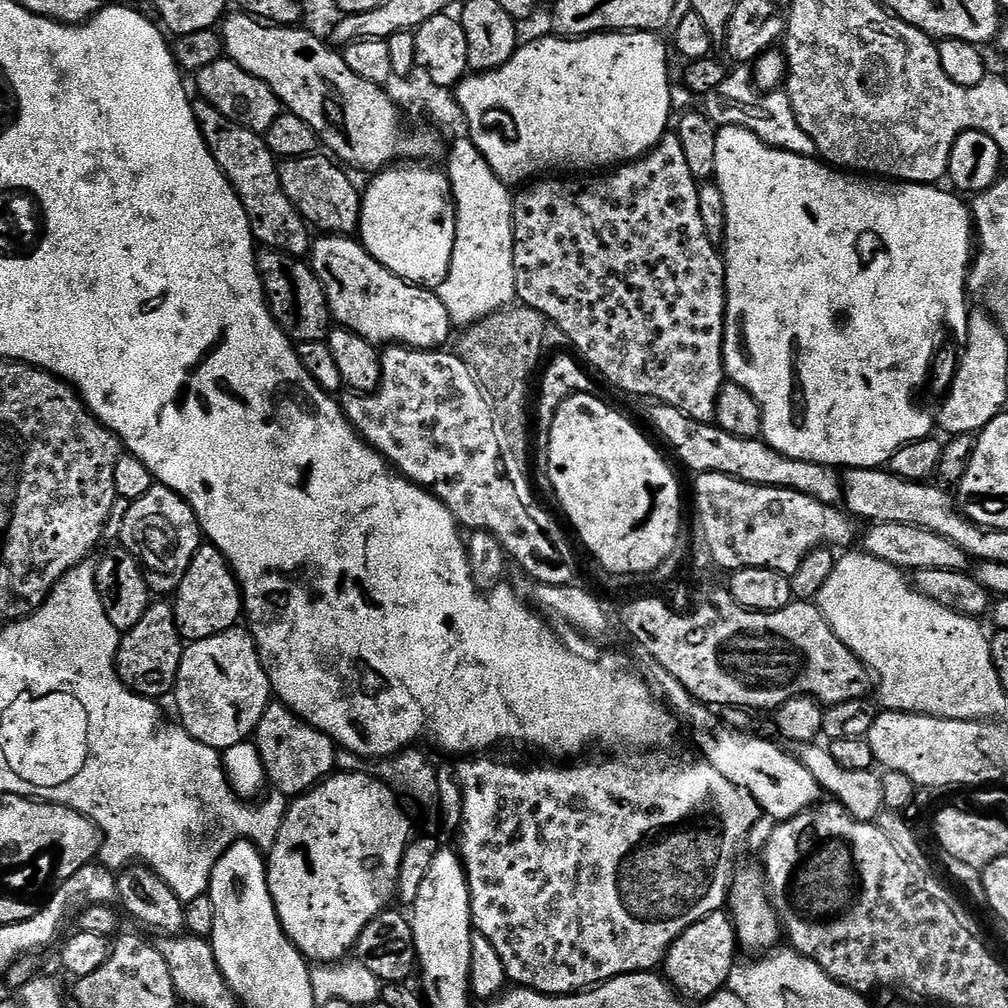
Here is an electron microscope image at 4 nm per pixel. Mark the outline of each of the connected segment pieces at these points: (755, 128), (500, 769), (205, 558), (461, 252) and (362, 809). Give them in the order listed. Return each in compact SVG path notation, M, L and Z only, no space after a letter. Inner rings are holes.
M733 67L723 82L706 96L706 102L706 115L716 126L745 128L771 148L781 148L799 156L809 155L810 148L805 143L808 135L806 130L802 130L802 126L798 126L798 118L794 114L794 106L787 91L761 92L754 83L753 73L747 67ZM788 135L792 135L796 140L788 140Z
M636 754L633 760L588 760L585 764L580 762L544 762L548 764L536 764L533 768L519 768L516 764L507 764L504 760L484 760L488 758L464 758L456 768L455 779L458 781L463 794L464 805L462 806L462 818L458 829L460 845L458 851L461 860L464 862L464 872L468 876L468 889L470 890L470 910L472 911L472 926L479 935L485 936L498 950L498 958L502 958L502 966L506 970L509 981L513 985L530 988L533 992L540 992L544 996L571 996L577 992L591 990L599 985L605 984L608 980L613 980L619 976L629 976L635 972L652 972L663 965L664 957L667 956L670 946L683 934L694 922L706 918L712 912L721 911L725 907L730 896L730 889L733 879L738 871L736 859L740 856L740 847L744 844L744 839L752 832L752 827L756 824L756 819L761 819L762 813L758 802L748 793L745 788L734 786L730 778L722 778L714 766L703 762L691 764L688 760L651 760L651 755Z
M201 543L194 562L190 562L190 570L186 570L186 578L182 578L174 593L174 607L176 625L181 637L188 642L222 634L241 623L244 598L240 591L240 581L232 565L212 544Z
M471 137L457 138L451 141L452 149L448 152L448 166L446 173L448 175L449 184L452 187L453 202L456 203L457 216L457 236L454 238L453 258L450 262L449 274L446 280L442 282L438 289L438 295L442 306L446 306L446 310L450 314L453 325L467 326L476 324L482 318L486 318L490 314L494 314L500 308L511 305L516 300L516 279L514 278L514 230L512 229L512 201L513 193L510 191L509 185L498 178L498 174L490 166L490 162L486 162L486 158L478 150L478 146L474 146Z
M341 772L328 777L327 780L317 784L310 792L302 796L295 797L288 805L288 812L284 816L284 821L280 827L278 838L274 842L272 851L267 853L267 871L269 892L273 896L274 906L277 910L277 916L285 930L285 934L292 940L294 946L301 952L309 962L319 962L320 964L331 964L345 959L355 949L358 938L362 930L370 921L385 911L389 907L391 900L395 901L398 896L398 874L402 866L404 852L410 847L408 835L412 832L412 824L408 821L408 816L404 813L404 808L400 805L401 797L393 789L389 788L384 781L376 776L368 775L363 772Z

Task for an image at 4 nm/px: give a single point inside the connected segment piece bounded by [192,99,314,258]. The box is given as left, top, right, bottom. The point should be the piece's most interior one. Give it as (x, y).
(253, 171)

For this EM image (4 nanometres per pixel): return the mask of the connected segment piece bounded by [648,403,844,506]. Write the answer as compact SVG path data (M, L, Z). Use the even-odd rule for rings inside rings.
M653 403L651 407L648 412L649 422L656 427L657 434L676 451L677 458L692 474L726 474L742 482L801 492L818 502L833 506L839 505L844 499L842 476L837 469L818 462L802 462L802 458L786 458L786 454L771 448L762 438L734 438L734 434L726 434L726 430L716 427L715 423L698 422L674 410L674 406L669 404Z

